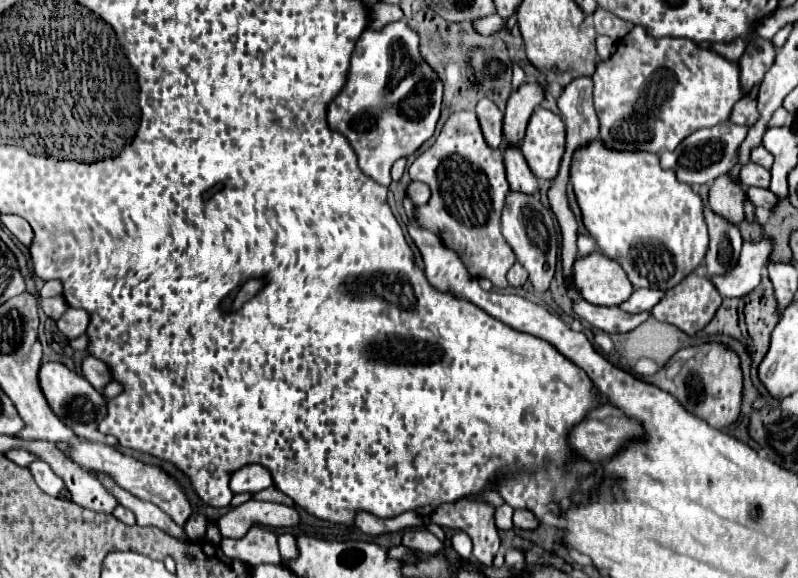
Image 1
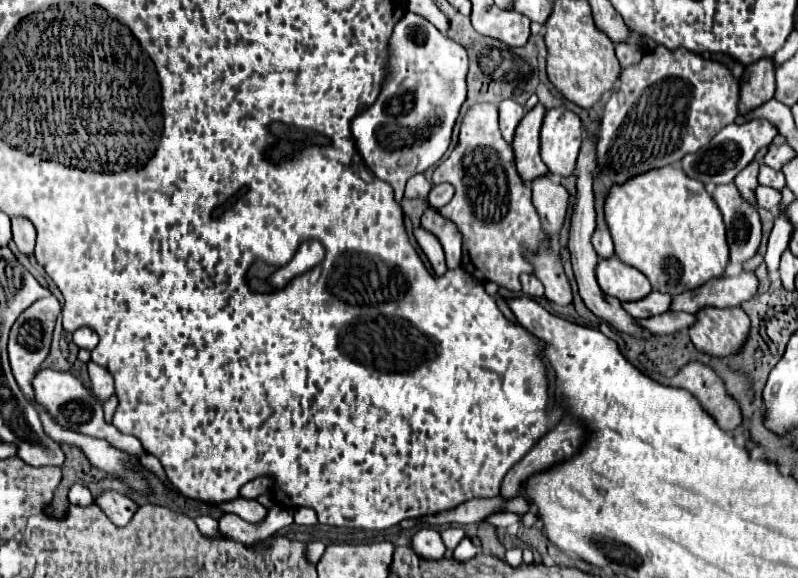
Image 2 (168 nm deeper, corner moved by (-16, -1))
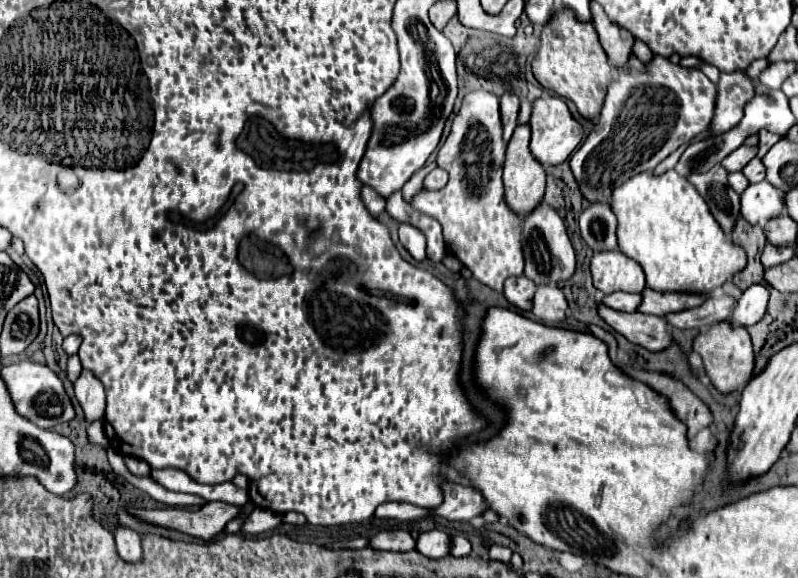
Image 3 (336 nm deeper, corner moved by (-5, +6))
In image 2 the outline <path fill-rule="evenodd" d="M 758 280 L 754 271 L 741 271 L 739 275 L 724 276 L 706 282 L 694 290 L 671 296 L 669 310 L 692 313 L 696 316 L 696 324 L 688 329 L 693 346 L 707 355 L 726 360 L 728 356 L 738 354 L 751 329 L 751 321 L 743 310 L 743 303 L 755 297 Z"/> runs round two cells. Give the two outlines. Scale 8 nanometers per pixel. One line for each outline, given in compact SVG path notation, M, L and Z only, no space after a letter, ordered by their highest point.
M741 271L739 275L724 276L706 282L694 290L671 296L669 310L692 313L705 307L735 308L755 297L758 280L754 271Z
M742 306L705 307L695 316L695 326L687 331L697 350L725 361L744 348L750 335L751 321Z

